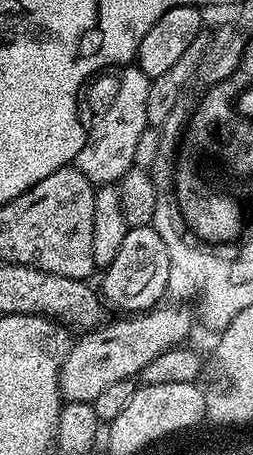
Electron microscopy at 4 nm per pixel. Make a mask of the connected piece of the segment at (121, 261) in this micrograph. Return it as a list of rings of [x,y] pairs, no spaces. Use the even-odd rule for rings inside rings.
[[[151,225],[129,227],[126,233],[126,241],[122,241],[122,249],[118,249],[118,257],[114,257],[114,261],[103,272],[103,275],[103,298],[109,304],[112,302],[120,310],[120,313],[143,313],[157,306],[163,300],[160,298],[165,298],[168,289],[168,278],[170,277],[170,256],[166,254],[166,245],[162,241],[162,237],[158,237],[158,233]]]

